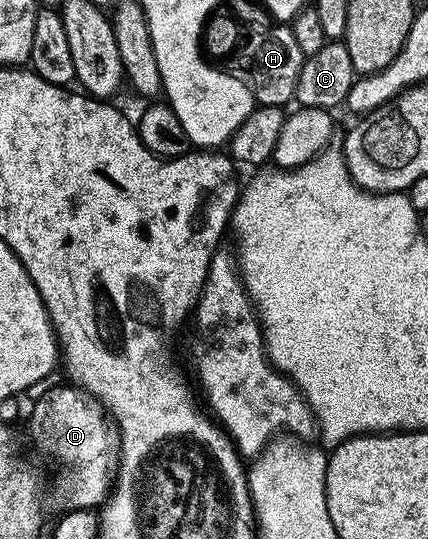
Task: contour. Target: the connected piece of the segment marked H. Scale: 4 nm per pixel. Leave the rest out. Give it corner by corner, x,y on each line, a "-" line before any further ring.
275,26
259,32
247,44
243,53
240,51
239,65
233,68
238,83
244,84
255,97
256,105
287,106
295,98
297,78
301,74
304,56
301,46
297,46
297,38
293,38
290,27

